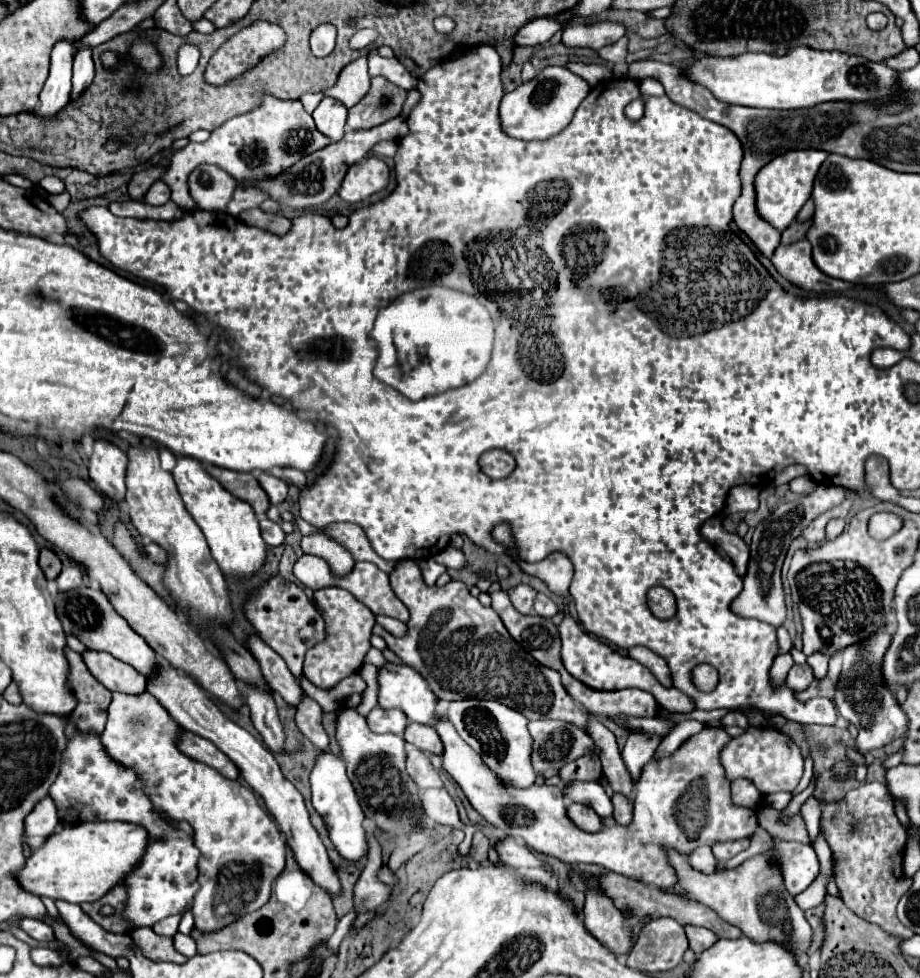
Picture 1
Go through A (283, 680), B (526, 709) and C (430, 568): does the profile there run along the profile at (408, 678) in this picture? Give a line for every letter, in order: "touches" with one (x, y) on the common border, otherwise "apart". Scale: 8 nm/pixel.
A: apart
B: touches (425, 680)
C: apart

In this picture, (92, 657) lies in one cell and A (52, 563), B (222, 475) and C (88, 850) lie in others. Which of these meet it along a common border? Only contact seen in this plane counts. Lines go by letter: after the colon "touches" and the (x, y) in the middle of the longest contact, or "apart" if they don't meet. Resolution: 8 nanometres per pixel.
A: apart
B: apart
C: apart

